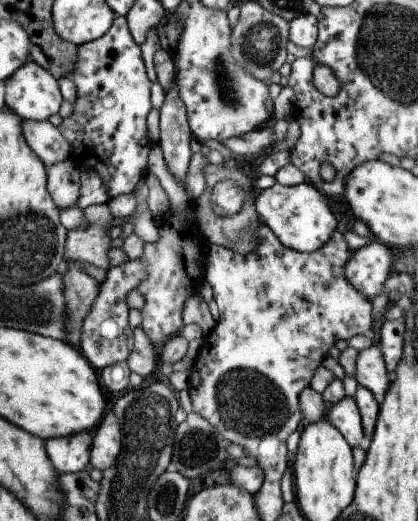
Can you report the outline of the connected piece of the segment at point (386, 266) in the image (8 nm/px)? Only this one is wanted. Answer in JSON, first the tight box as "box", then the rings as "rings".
{"box":[342,239,391,300],"rings":[[[371,239],[370,243],[350,254],[349,260],[342,266],[342,273],[359,294],[371,300],[388,292],[391,263],[387,247]]]}

